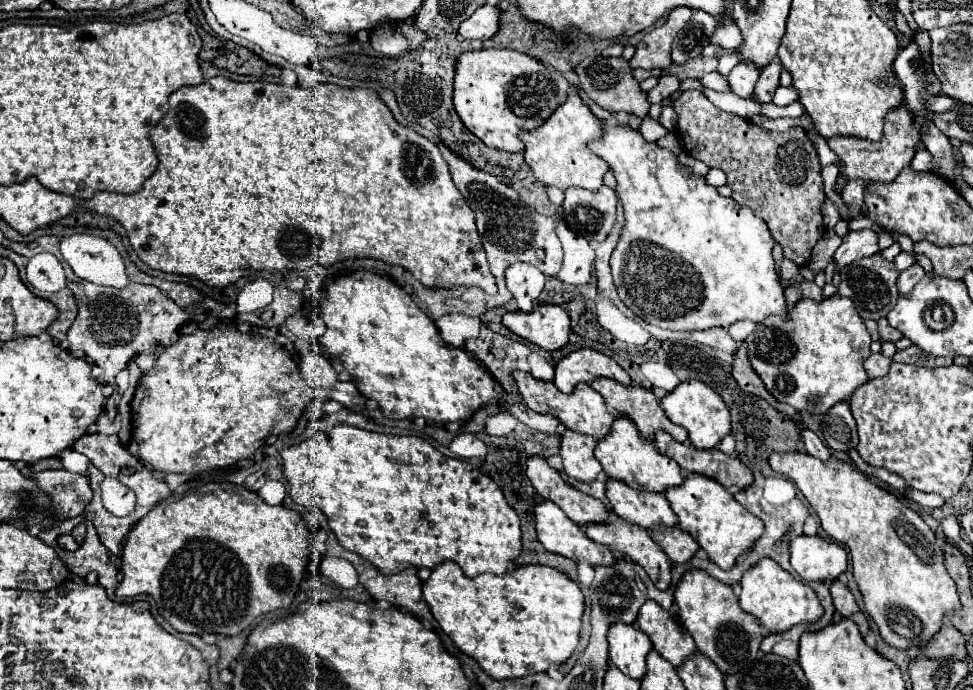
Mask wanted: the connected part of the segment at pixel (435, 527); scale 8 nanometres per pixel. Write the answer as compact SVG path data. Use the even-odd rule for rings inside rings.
M336 425L330 431L320 431L314 437L310 437L308 441L282 449L280 451L282 457L282 469L284 469L284 479L290 485L290 497L294 503L304 505L304 507L318 507L328 523L330 529L334 531L334 535L338 537L338 543L352 551L358 553L360 557L364 557L368 563L372 563L372 567L376 567L380 573L384 575L396 575L402 573L408 567L426 567L426 569L436 569L440 563L444 561L454 561L462 567L466 577L476 577L482 573L494 573L494 575L502 575L508 571L508 565L512 561L518 559L520 551L522 551L522 533L520 533L520 519L516 515L516 511L506 503L500 487L486 475L482 475L480 469L476 469L474 465L470 465L468 461L460 461L460 459L452 459L452 457L444 457L438 449L434 449L428 441L420 439L420 437L396 437L396 435L384 435L384 433L372 433L372 431L364 431L358 427L350 427L350 425Z

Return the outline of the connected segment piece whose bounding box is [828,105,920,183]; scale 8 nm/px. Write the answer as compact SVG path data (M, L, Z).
M896 107L890 109L884 117L884 137L880 141L868 141L868 139L860 139L860 137L850 137L850 135L836 135L828 139L828 147L842 159L844 163L844 175L846 179L864 179L864 181L882 181L882 183L890 183L892 179L896 179L896 175L910 165L914 153L916 153L916 145L920 141L920 133L914 125L912 113L908 111L908 107Z

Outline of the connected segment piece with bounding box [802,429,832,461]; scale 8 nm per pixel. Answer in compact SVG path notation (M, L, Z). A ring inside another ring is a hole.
M802 429L802 441L804 441L804 447L806 447L806 453L812 455L812 457L818 457L822 461L828 461L832 451L824 447L824 443L820 441L818 435L814 435L810 429Z

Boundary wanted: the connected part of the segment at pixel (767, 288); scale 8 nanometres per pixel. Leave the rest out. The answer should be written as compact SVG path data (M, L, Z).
M600 121L602 139L590 141L588 147L608 163L618 181L616 193L624 207L626 223L610 261L614 285L624 305L646 323L674 331L728 327L740 319L760 323L768 315L786 315L784 289L772 261L774 239L764 219L756 217L752 209L740 207L734 199L722 197L704 177L690 177L690 171L684 171L672 151L644 141L632 127Z

